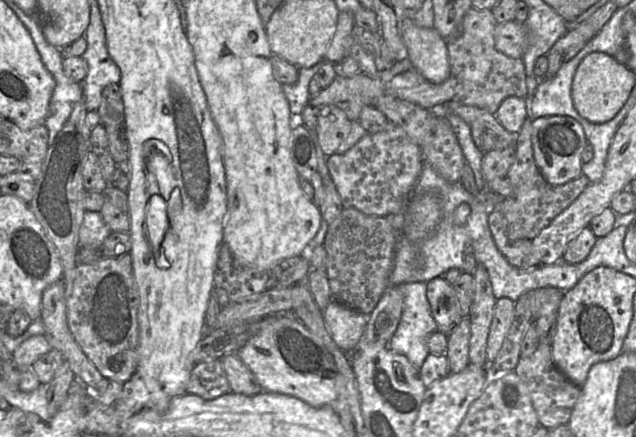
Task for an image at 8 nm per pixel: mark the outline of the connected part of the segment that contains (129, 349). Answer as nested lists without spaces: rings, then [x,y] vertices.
[[[130,253],[116,258],[100,257],[89,264],[78,263],[67,276],[64,291],[68,326],[77,344],[102,376],[124,384],[135,373],[138,363],[139,326],[137,316],[140,298]]]

